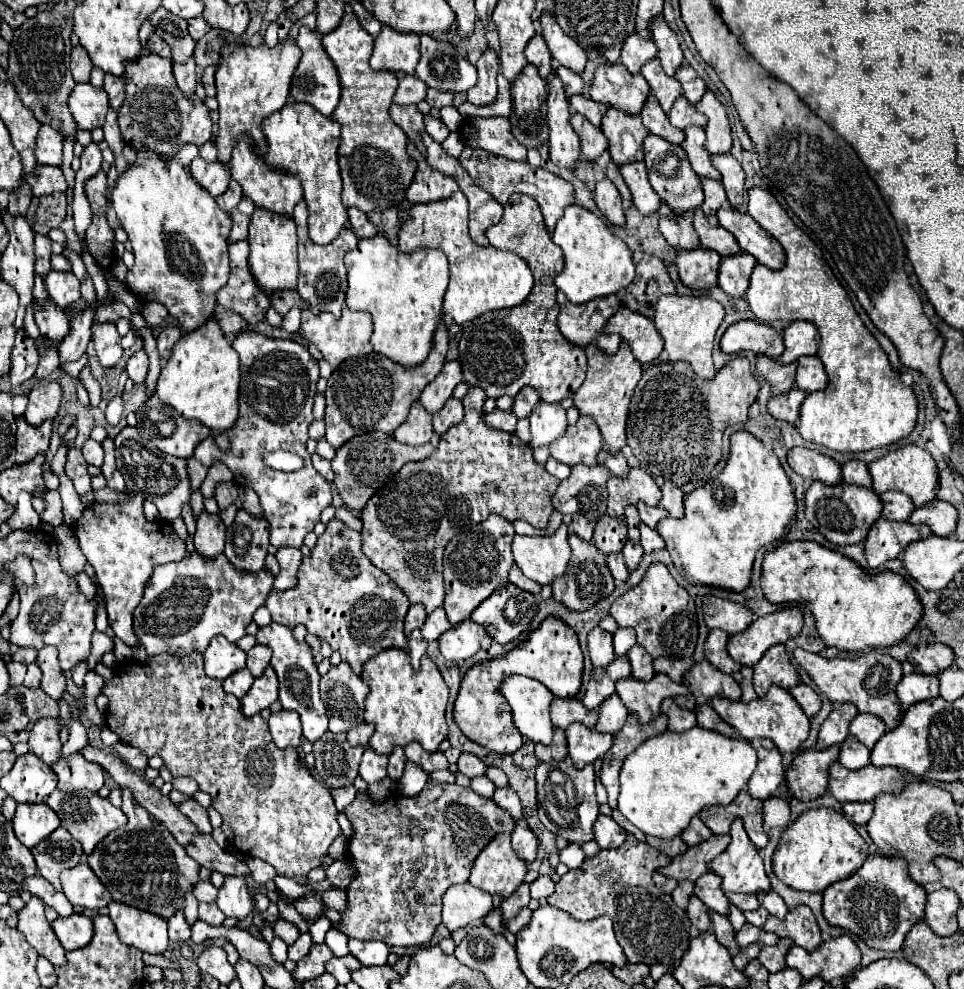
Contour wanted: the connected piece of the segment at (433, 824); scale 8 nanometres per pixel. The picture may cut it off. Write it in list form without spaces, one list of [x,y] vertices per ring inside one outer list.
[[[430,782],[418,796],[388,798],[382,804],[374,804],[366,794],[358,792],[356,800],[346,808],[346,816],[354,826],[348,858],[354,860],[358,874],[346,890],[348,910],[342,914],[344,926],[340,926],[340,930],[350,938],[382,940],[388,946],[404,948],[422,946],[432,940],[440,924],[444,892],[452,884],[462,884],[468,880],[476,856],[496,834],[512,834],[516,826],[508,812],[496,808],[494,800],[476,796],[472,788],[442,782]]]

